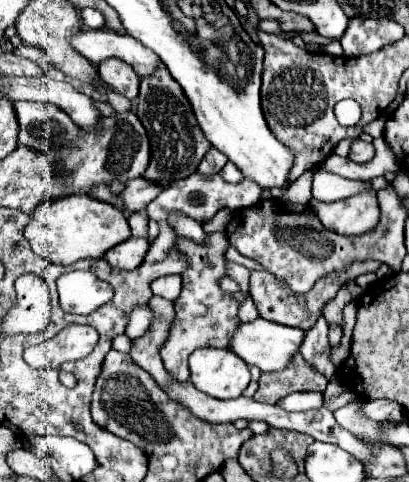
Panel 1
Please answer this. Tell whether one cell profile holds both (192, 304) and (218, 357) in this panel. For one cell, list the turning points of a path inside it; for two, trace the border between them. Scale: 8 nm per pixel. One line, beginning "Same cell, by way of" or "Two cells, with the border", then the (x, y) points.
Two cells, with the border (189, 382), (190, 368), (188, 359), (189, 356), (195, 350), (204, 347), (230, 347)

